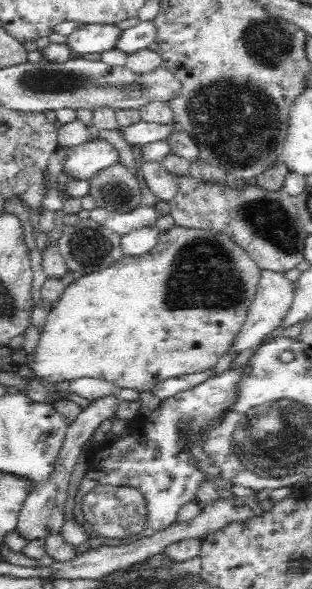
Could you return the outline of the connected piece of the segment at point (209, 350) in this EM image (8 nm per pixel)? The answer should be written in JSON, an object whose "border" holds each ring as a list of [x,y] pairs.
{"border":[[[176,225],[166,232],[160,232],[156,246],[144,253],[142,256],[122,255],[112,266],[102,271],[94,271],[82,275],[67,285],[58,299],[58,302],[49,310],[43,331],[40,332],[39,341],[35,348],[35,359],[26,358],[27,366],[34,374],[55,386],[61,381],[71,381],[74,378],[88,376],[101,378],[115,384],[117,391],[122,388],[132,388],[137,392],[151,391],[159,382],[176,378],[183,374],[194,374],[208,368],[214,368],[219,358],[232,350],[233,340],[243,327],[248,316],[248,309],[255,299],[261,268],[255,263],[250,253],[236,244],[232,234],[218,233],[214,228],[186,228],[183,225]]]}

